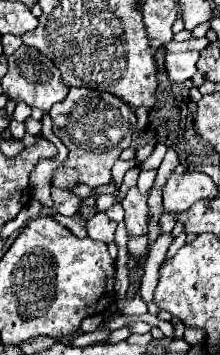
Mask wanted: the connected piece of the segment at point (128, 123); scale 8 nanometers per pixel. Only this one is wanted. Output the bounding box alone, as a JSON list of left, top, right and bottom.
[51,88,137,188]

